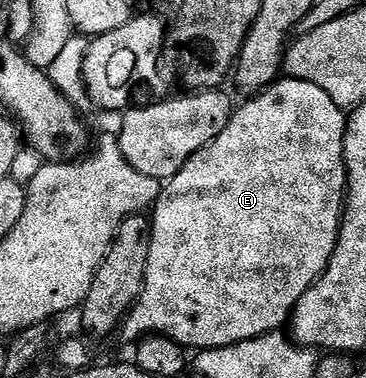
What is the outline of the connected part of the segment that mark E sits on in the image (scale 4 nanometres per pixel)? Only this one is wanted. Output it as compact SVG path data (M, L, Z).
M289 78L279 79L277 84L247 99L245 103L243 108L241 105L235 111L230 117L228 126L220 130L220 134L209 146L200 149L171 180L165 181L162 193L152 209L150 249L142 295L130 309L120 329L120 336L130 340L129 342L137 342L147 334L153 334L172 338L187 350L201 350L232 346L263 336L266 332L279 331L283 327L282 323L285 320L287 323L293 317L294 307L298 305L302 295L323 275L330 264L338 241L342 214L345 211L346 160L343 158L347 121L345 111L336 106L320 86Z

